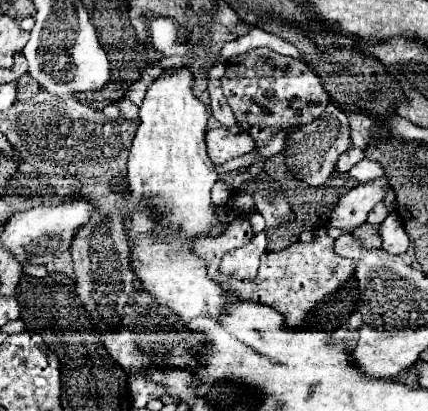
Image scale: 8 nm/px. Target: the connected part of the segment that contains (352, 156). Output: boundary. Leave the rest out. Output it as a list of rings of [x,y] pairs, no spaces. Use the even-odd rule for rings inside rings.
[[[352,145],[346,153],[340,155],[340,159],[338,159],[338,163],[336,163],[336,171],[346,173],[346,171],[350,171],[350,169],[352,169],[358,161],[362,161],[362,159],[364,159],[364,151]]]

